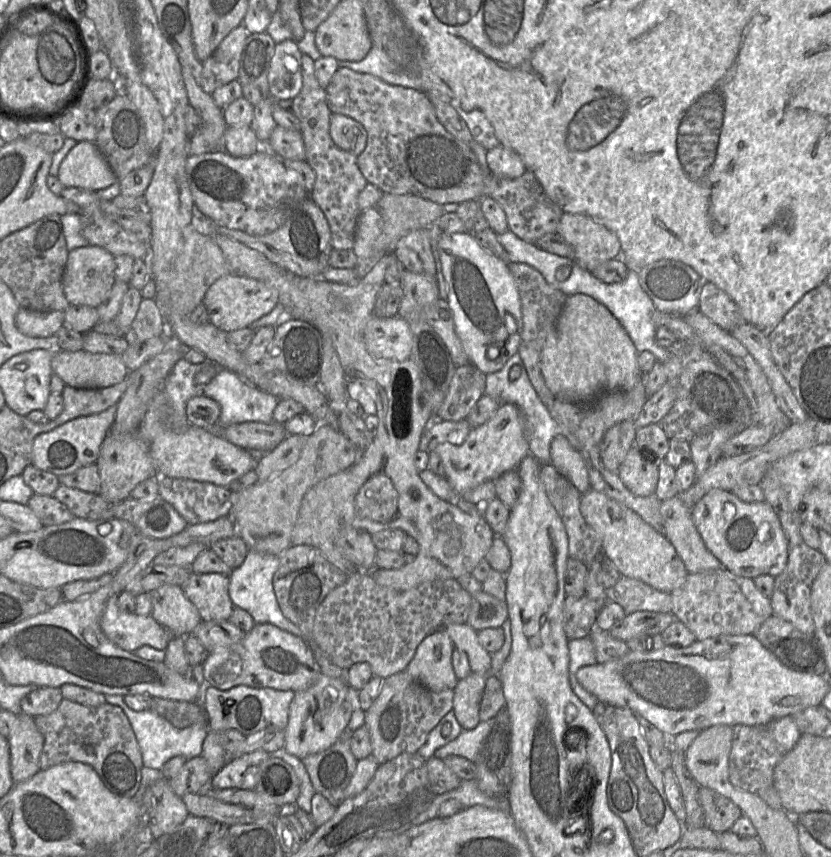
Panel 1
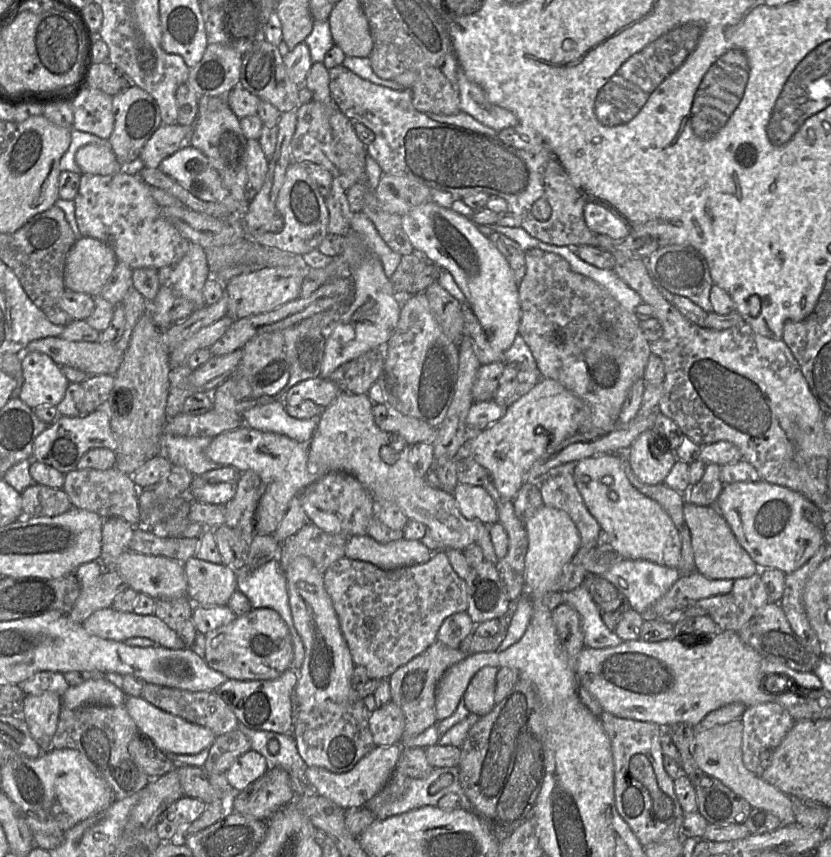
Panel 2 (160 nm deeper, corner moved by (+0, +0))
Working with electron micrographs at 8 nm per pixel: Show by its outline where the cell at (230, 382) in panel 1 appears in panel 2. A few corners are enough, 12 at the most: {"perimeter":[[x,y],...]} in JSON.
{"perimeter":[[282,401],[243,413],[251,428],[305,444],[318,417],[291,417]]}

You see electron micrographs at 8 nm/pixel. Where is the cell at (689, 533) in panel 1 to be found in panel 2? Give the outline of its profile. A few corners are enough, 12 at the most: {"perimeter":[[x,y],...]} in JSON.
{"perimeter":[[684,504],[696,571],[748,578],[757,564],[715,506]]}

